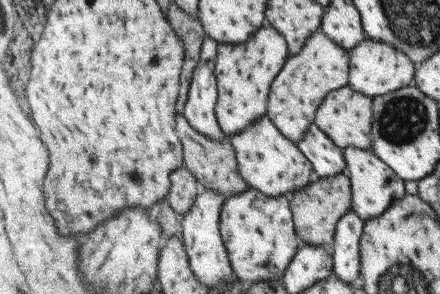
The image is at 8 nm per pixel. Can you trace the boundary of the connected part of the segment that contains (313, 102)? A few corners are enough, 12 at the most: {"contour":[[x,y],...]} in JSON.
{"contour":[[316,30],[270,87],[266,115],[298,143],[349,50]]}

